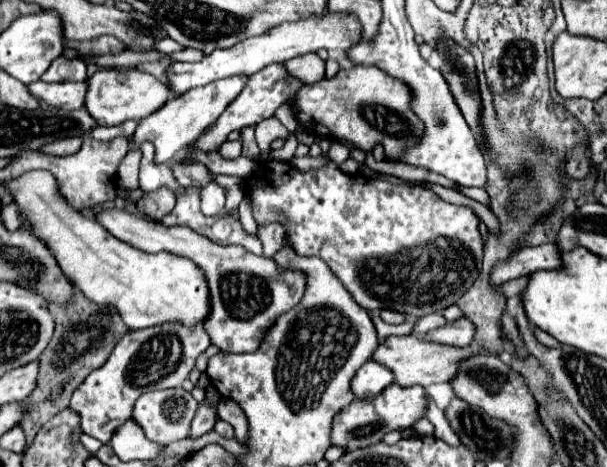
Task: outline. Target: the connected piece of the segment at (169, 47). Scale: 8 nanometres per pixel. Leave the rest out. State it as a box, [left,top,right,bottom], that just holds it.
[154,37,182,53]

